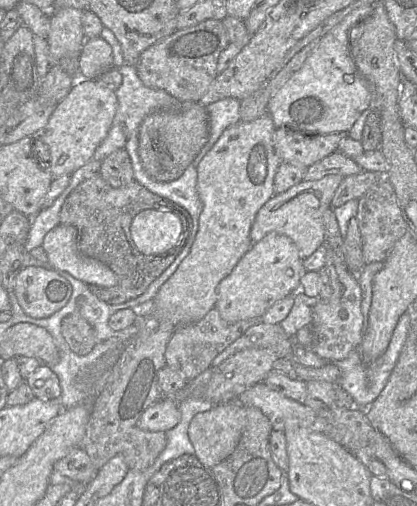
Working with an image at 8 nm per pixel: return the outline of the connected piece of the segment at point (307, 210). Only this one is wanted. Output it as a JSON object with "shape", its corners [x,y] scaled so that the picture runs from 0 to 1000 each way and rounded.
{"shape":[[[782,346],[760,356],[727,356],[688,377],[657,383],[616,419],[600,457],[604,480],[616,480],[645,460],[695,470],[717,496],[722,514],[746,506],[777,478],[777,419],[794,409],[794,393],[825,350]]]}

